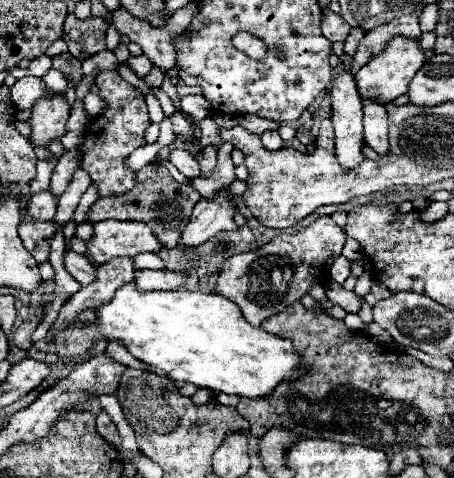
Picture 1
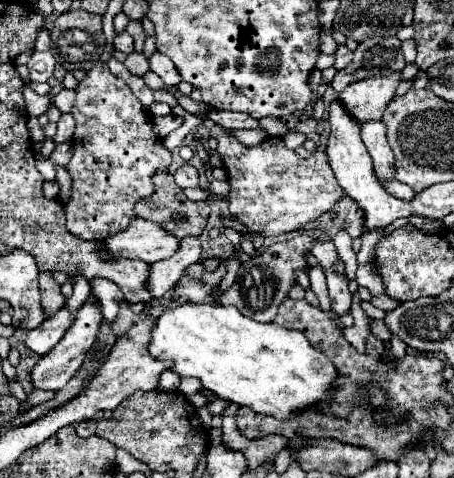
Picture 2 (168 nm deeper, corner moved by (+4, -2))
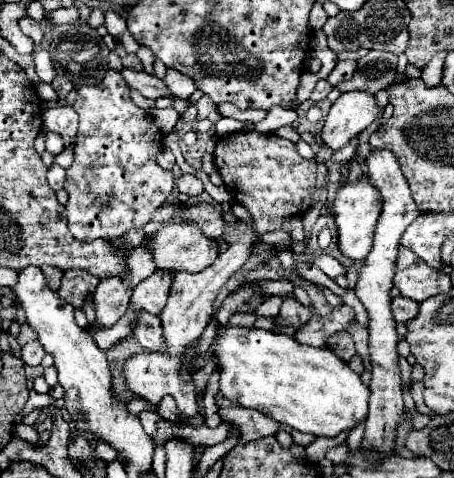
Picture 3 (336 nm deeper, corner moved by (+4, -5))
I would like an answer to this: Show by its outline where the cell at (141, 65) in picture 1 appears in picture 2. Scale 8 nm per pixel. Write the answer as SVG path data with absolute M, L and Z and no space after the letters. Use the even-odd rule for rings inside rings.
M139 52L129 54L127 60L125 60L125 66L127 66L129 72L135 74L135 76L143 76L143 74L149 70L149 62L147 62L147 58L145 58L143 54L139 54Z

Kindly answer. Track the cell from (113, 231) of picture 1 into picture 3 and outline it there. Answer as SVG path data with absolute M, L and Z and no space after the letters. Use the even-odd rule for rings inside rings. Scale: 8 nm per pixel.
M165 223L155 231L153 235L147 235L141 243L151 255L153 261L159 269L179 269L179 271L189 271L189 273L199 273L205 267L209 267L217 259L219 245L215 239L205 237L199 227L187 225L187 223Z

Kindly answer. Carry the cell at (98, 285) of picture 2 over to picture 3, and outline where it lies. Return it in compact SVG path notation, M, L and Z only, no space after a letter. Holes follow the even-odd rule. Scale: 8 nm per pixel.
M147 311L137 313L137 321L133 325L133 337L145 347L145 349L163 349L163 337L161 337L161 321L157 315L151 315Z

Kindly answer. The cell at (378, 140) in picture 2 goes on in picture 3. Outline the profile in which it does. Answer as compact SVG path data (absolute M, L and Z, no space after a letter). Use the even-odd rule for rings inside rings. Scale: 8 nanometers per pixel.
M373 149L367 155L367 167L369 177L373 185L381 191L383 197L383 213L379 217L379 223L375 227L375 243L371 253L365 257L365 269L361 271L355 293L365 305L369 313L369 349L371 349L371 399L369 399L369 413L367 413L367 429L363 437L363 447L371 447L383 455L393 453L395 445L395 427L403 413L403 397L401 397L401 377L399 377L399 365L397 365L397 331L395 331L395 319L391 315L391 297L389 289L393 287L393 275L395 275L395 253L401 241L403 231L409 223L413 223L419 217L417 205L411 197L409 185L401 173L399 161L393 151L387 149Z

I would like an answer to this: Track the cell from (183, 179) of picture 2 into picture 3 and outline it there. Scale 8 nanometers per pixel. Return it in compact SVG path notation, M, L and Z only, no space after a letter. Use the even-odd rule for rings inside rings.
M181 175L177 179L177 189L179 193L187 193L187 195L199 195L203 191L203 183L195 177L195 175Z

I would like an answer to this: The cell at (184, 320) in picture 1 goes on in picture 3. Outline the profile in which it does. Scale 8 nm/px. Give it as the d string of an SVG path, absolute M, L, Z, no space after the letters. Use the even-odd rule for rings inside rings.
M219 327L211 341L221 395L241 407L257 409L301 433L335 437L367 417L369 387L329 349L299 343L293 335L255 327Z

